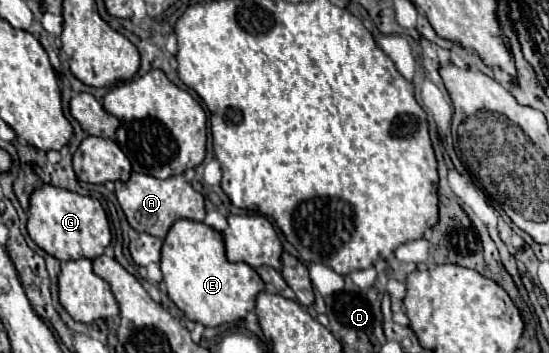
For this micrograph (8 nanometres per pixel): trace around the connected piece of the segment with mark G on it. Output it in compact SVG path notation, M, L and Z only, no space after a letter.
M43 187L31 195L27 233L45 253L53 255L59 261L97 259L111 243L109 219L101 203L97 199L57 187Z

